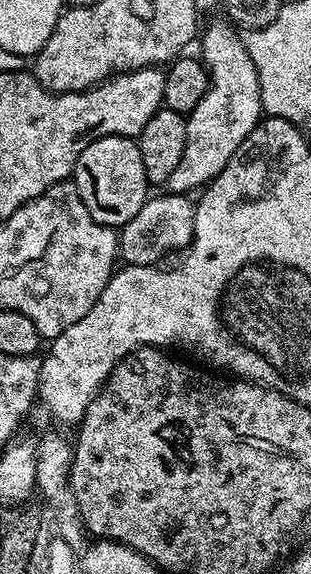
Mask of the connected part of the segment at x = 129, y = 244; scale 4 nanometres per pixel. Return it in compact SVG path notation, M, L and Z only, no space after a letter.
M162 194L146 200L143 210L119 232L119 256L125 264L156 265L168 252L180 253L193 243L194 201L188 195Z

